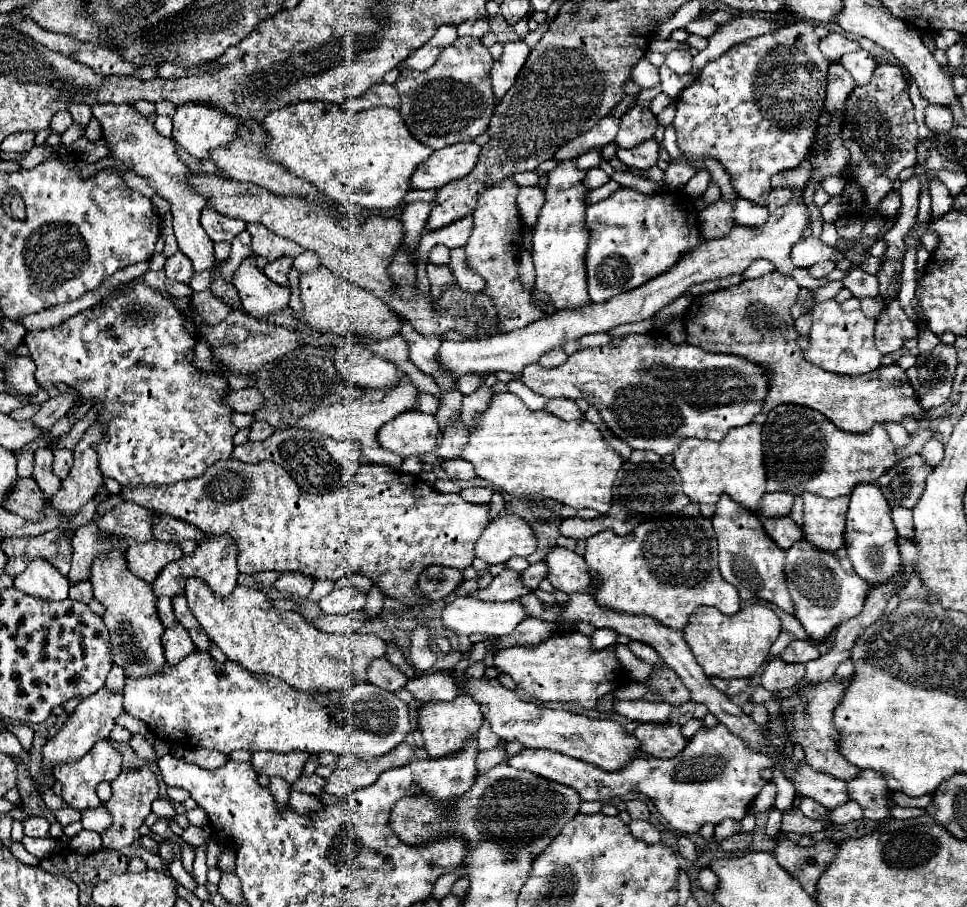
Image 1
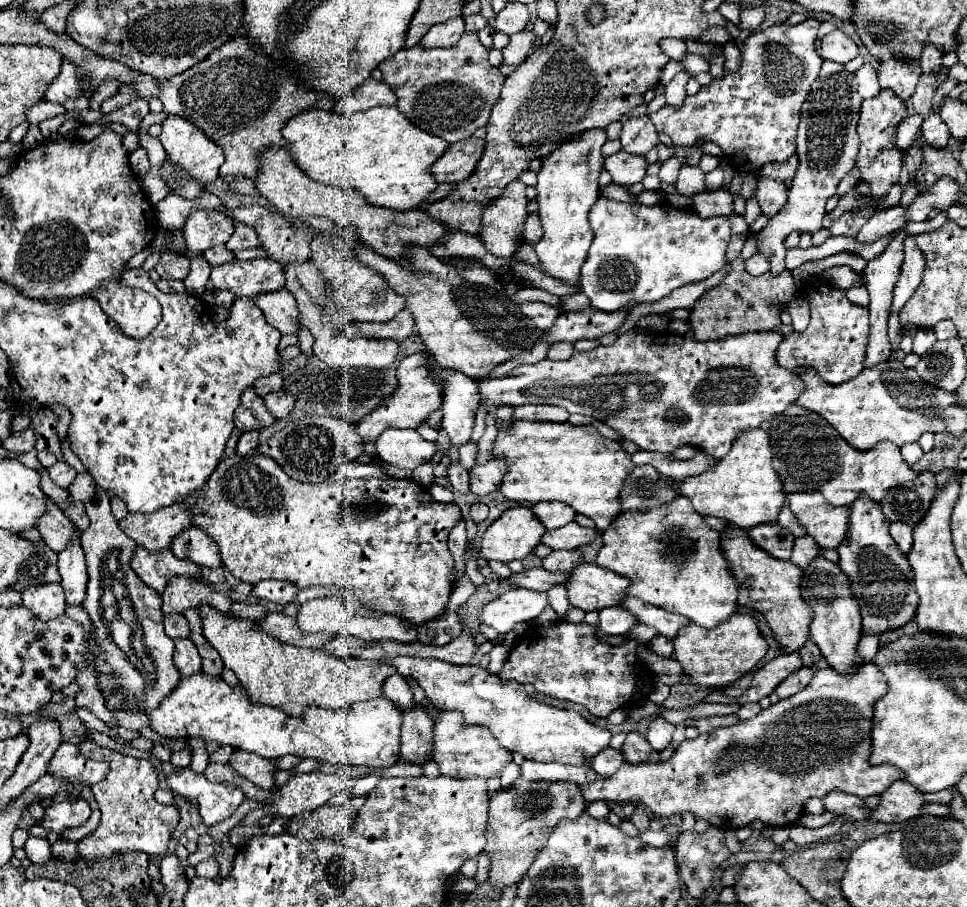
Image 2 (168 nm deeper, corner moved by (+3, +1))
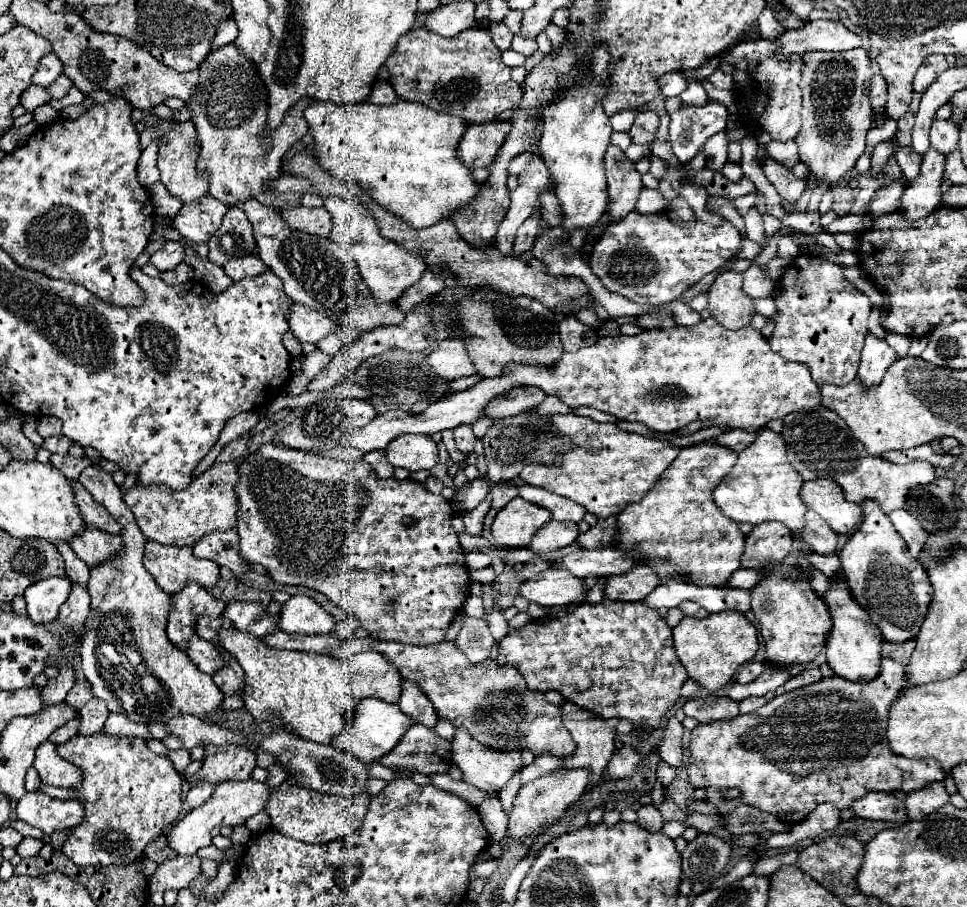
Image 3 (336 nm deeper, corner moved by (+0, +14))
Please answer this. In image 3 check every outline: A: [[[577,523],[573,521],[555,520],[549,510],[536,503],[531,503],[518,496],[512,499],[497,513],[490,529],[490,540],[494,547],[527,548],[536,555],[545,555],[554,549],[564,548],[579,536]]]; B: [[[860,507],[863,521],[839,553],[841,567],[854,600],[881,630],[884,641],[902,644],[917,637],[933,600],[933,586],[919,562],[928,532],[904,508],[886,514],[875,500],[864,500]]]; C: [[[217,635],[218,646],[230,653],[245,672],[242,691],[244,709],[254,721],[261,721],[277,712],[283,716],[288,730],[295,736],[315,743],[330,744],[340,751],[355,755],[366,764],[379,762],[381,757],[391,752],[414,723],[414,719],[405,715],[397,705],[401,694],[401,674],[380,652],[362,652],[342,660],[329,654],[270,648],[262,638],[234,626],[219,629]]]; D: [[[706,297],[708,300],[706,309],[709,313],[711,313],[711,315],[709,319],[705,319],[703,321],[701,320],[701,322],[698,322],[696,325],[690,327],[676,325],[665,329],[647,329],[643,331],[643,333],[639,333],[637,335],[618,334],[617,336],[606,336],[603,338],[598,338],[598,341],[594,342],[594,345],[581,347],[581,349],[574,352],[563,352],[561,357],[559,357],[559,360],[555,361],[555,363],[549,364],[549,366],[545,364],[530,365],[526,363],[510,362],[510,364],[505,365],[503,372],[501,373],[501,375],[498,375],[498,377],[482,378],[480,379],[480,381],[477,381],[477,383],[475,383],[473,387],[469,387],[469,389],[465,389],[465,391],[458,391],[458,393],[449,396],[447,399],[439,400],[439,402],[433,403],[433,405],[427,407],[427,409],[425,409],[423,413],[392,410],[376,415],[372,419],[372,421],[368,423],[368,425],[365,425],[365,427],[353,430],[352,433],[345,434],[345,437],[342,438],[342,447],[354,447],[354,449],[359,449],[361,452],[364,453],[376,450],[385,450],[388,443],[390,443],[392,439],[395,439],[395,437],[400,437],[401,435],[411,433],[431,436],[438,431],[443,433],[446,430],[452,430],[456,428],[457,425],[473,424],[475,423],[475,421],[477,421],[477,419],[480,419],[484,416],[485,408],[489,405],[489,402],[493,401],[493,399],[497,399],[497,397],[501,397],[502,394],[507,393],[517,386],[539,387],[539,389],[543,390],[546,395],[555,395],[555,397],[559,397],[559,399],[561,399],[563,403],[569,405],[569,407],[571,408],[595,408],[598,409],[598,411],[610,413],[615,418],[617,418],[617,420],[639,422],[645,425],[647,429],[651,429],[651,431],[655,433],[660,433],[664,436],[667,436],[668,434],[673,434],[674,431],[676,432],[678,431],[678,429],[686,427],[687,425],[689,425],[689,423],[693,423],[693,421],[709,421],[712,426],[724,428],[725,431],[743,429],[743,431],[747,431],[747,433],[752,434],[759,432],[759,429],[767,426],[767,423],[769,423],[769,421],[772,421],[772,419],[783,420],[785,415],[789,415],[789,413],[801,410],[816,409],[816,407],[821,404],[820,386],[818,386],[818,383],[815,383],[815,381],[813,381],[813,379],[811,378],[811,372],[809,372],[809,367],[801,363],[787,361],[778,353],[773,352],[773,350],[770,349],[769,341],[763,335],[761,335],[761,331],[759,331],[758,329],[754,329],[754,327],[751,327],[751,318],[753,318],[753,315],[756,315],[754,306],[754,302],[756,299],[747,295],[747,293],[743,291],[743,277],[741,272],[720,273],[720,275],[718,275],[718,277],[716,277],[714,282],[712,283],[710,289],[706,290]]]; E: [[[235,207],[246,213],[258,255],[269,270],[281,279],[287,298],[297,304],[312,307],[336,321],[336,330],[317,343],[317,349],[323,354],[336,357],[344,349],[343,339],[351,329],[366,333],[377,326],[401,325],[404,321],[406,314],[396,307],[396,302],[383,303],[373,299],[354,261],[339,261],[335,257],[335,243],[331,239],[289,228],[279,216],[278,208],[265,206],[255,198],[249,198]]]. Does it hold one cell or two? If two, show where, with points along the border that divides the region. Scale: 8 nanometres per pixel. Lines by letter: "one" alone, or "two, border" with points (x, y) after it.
A: two, border (552, 518), (532, 537), (528, 544), (529, 546)
B: two, border (888, 514), (888, 519), (897, 534), (904, 541), (909, 553), (918, 559)
C: two, border (396, 703), (370, 696), (361, 698), (352, 710), (349, 722), (345, 728), (330, 743)
D: two, border (710, 317), (716, 319), (726, 328), (735, 329), (750, 324)
E: one

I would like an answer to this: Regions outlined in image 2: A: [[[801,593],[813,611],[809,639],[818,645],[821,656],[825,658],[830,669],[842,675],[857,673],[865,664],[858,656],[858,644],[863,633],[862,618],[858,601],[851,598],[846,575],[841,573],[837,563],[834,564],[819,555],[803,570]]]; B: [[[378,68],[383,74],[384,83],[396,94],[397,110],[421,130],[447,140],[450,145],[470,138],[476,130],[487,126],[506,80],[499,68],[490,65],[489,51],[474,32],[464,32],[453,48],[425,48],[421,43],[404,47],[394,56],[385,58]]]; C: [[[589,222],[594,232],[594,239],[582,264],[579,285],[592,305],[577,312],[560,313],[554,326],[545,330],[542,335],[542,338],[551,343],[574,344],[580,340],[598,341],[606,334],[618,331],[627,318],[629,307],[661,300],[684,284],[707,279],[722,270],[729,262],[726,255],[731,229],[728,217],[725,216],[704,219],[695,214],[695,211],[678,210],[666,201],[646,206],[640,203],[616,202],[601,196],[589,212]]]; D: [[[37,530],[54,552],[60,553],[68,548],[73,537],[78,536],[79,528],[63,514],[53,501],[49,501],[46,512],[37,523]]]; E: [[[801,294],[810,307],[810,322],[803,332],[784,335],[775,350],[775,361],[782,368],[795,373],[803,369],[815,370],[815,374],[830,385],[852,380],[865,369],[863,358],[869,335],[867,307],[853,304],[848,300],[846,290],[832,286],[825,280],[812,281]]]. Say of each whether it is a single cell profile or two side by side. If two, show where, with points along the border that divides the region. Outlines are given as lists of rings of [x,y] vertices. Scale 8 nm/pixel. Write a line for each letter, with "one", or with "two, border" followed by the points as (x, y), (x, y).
A: one
B: one
C: two, border (590, 307), (606, 312), (612, 312), (621, 308), (626, 309)
D: one
E: one

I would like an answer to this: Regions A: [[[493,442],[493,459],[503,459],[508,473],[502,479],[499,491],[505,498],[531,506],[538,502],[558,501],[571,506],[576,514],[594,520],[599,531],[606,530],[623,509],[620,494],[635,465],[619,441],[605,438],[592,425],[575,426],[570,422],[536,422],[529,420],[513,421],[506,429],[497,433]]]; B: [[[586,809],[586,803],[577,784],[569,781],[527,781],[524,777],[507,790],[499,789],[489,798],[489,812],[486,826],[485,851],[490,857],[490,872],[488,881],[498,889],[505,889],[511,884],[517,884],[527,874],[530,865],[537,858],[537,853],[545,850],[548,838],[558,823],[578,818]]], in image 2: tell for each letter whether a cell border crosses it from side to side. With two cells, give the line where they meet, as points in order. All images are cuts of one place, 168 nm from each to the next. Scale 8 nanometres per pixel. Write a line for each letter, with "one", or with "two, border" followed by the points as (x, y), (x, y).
A: one
B: one

